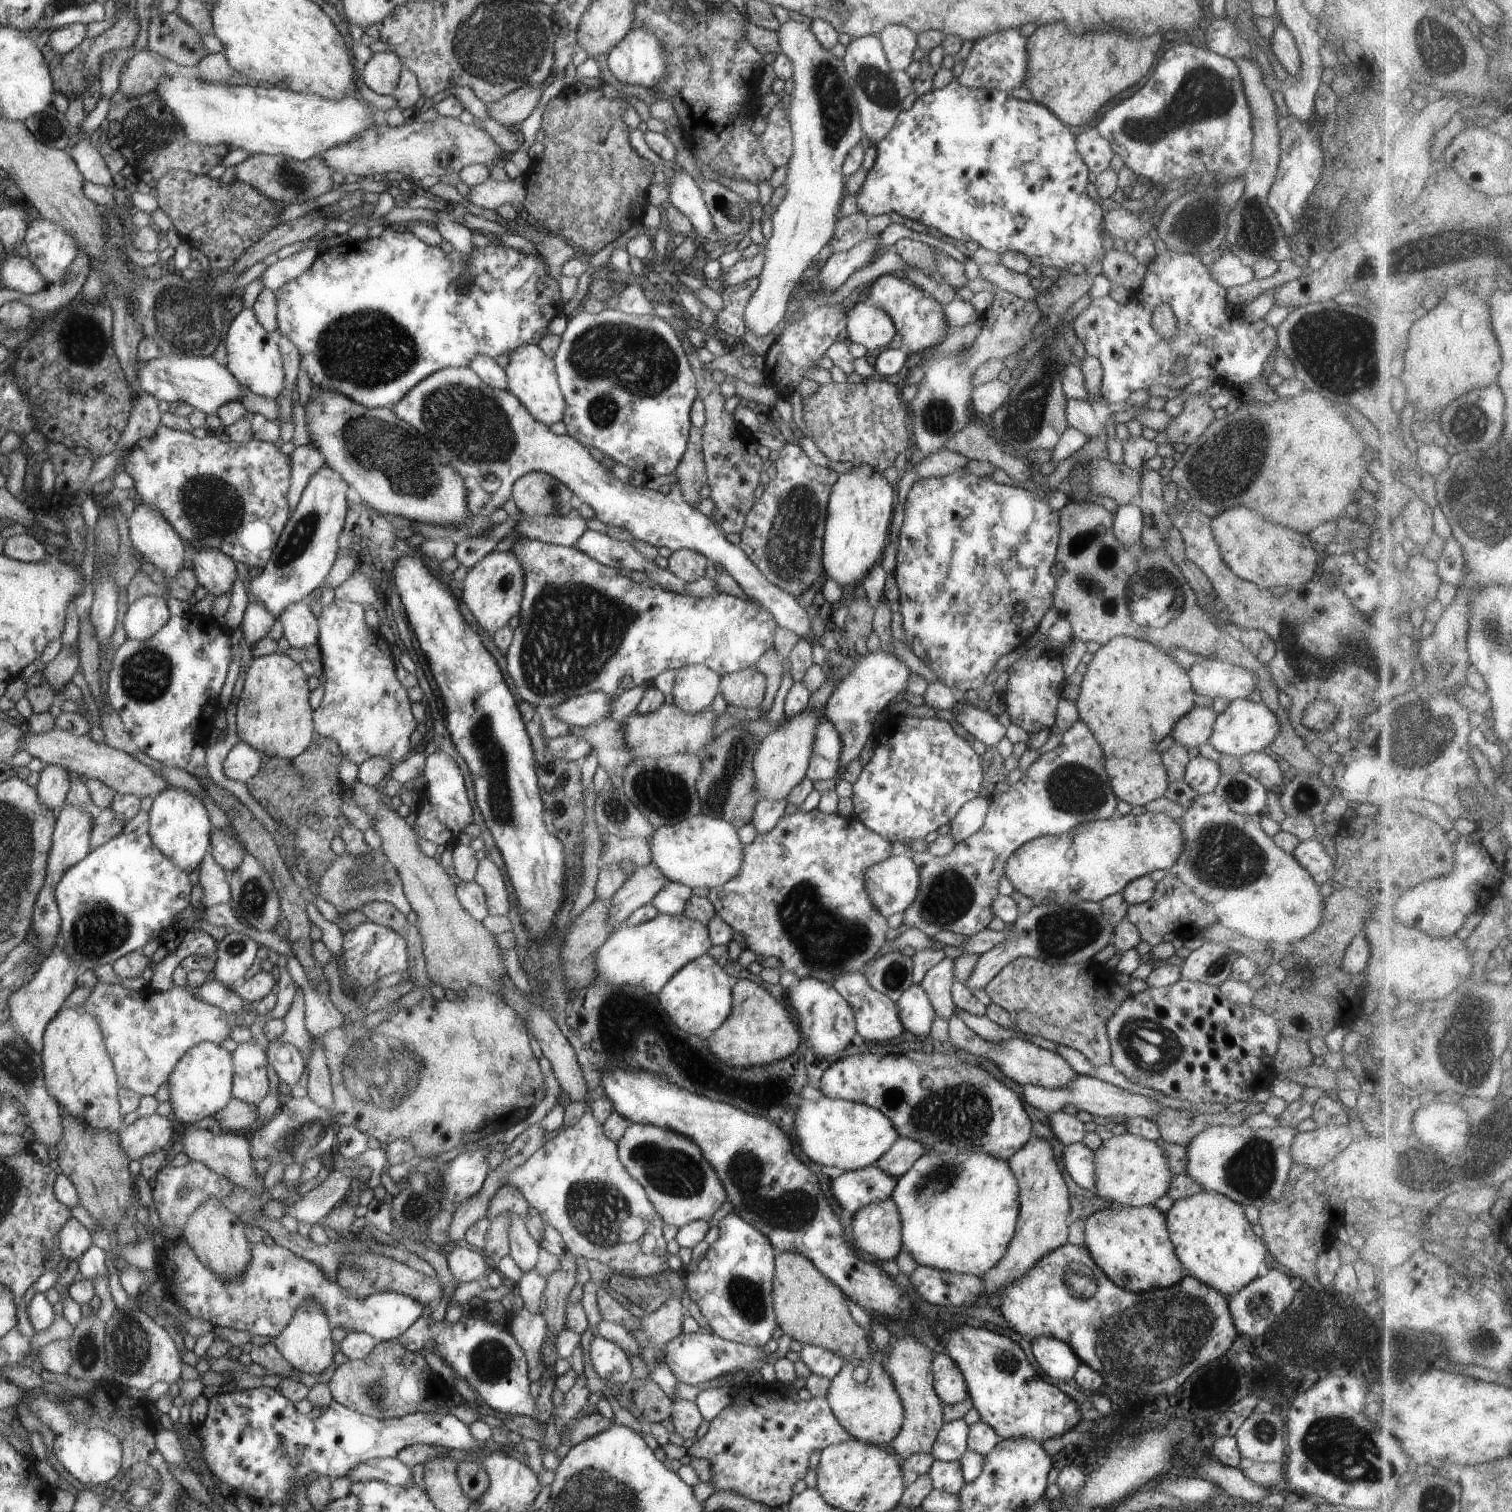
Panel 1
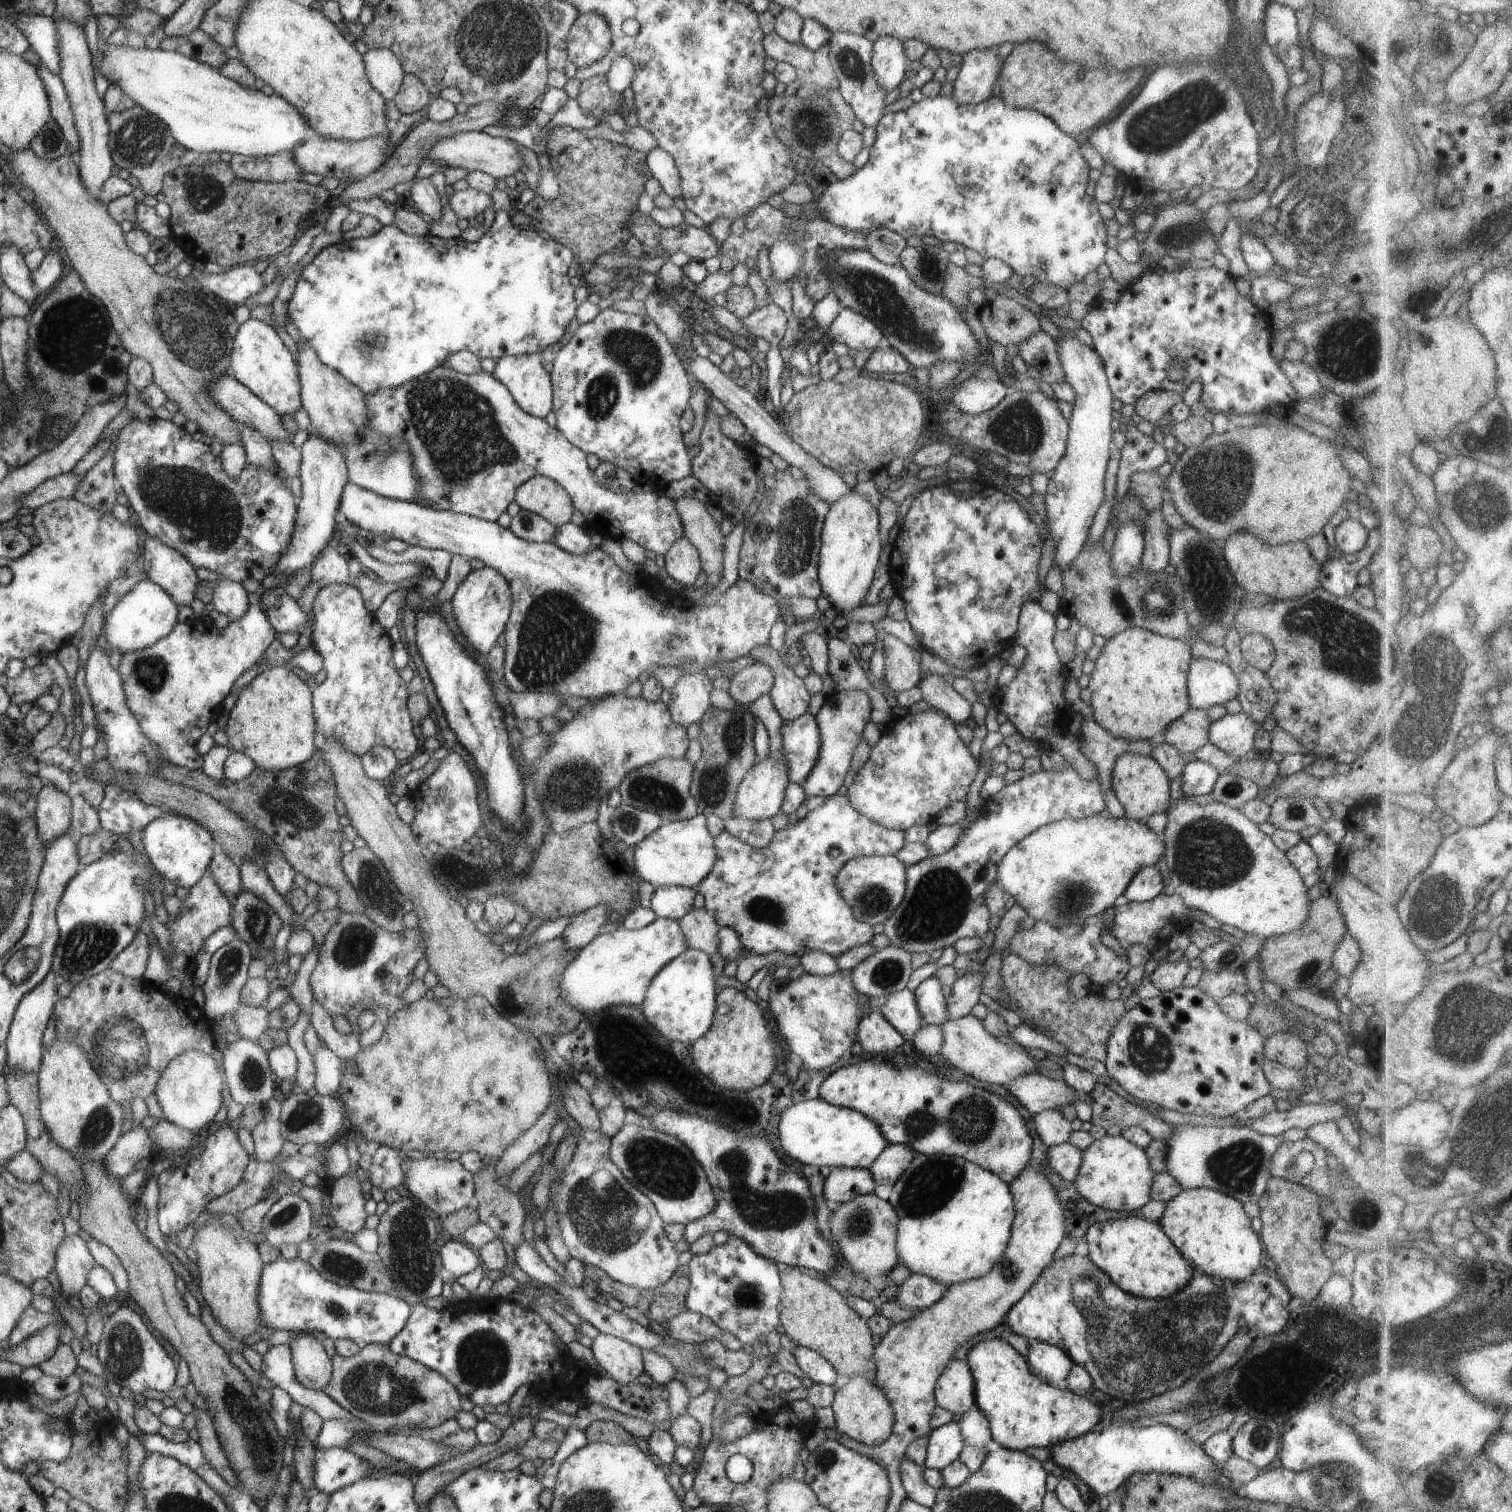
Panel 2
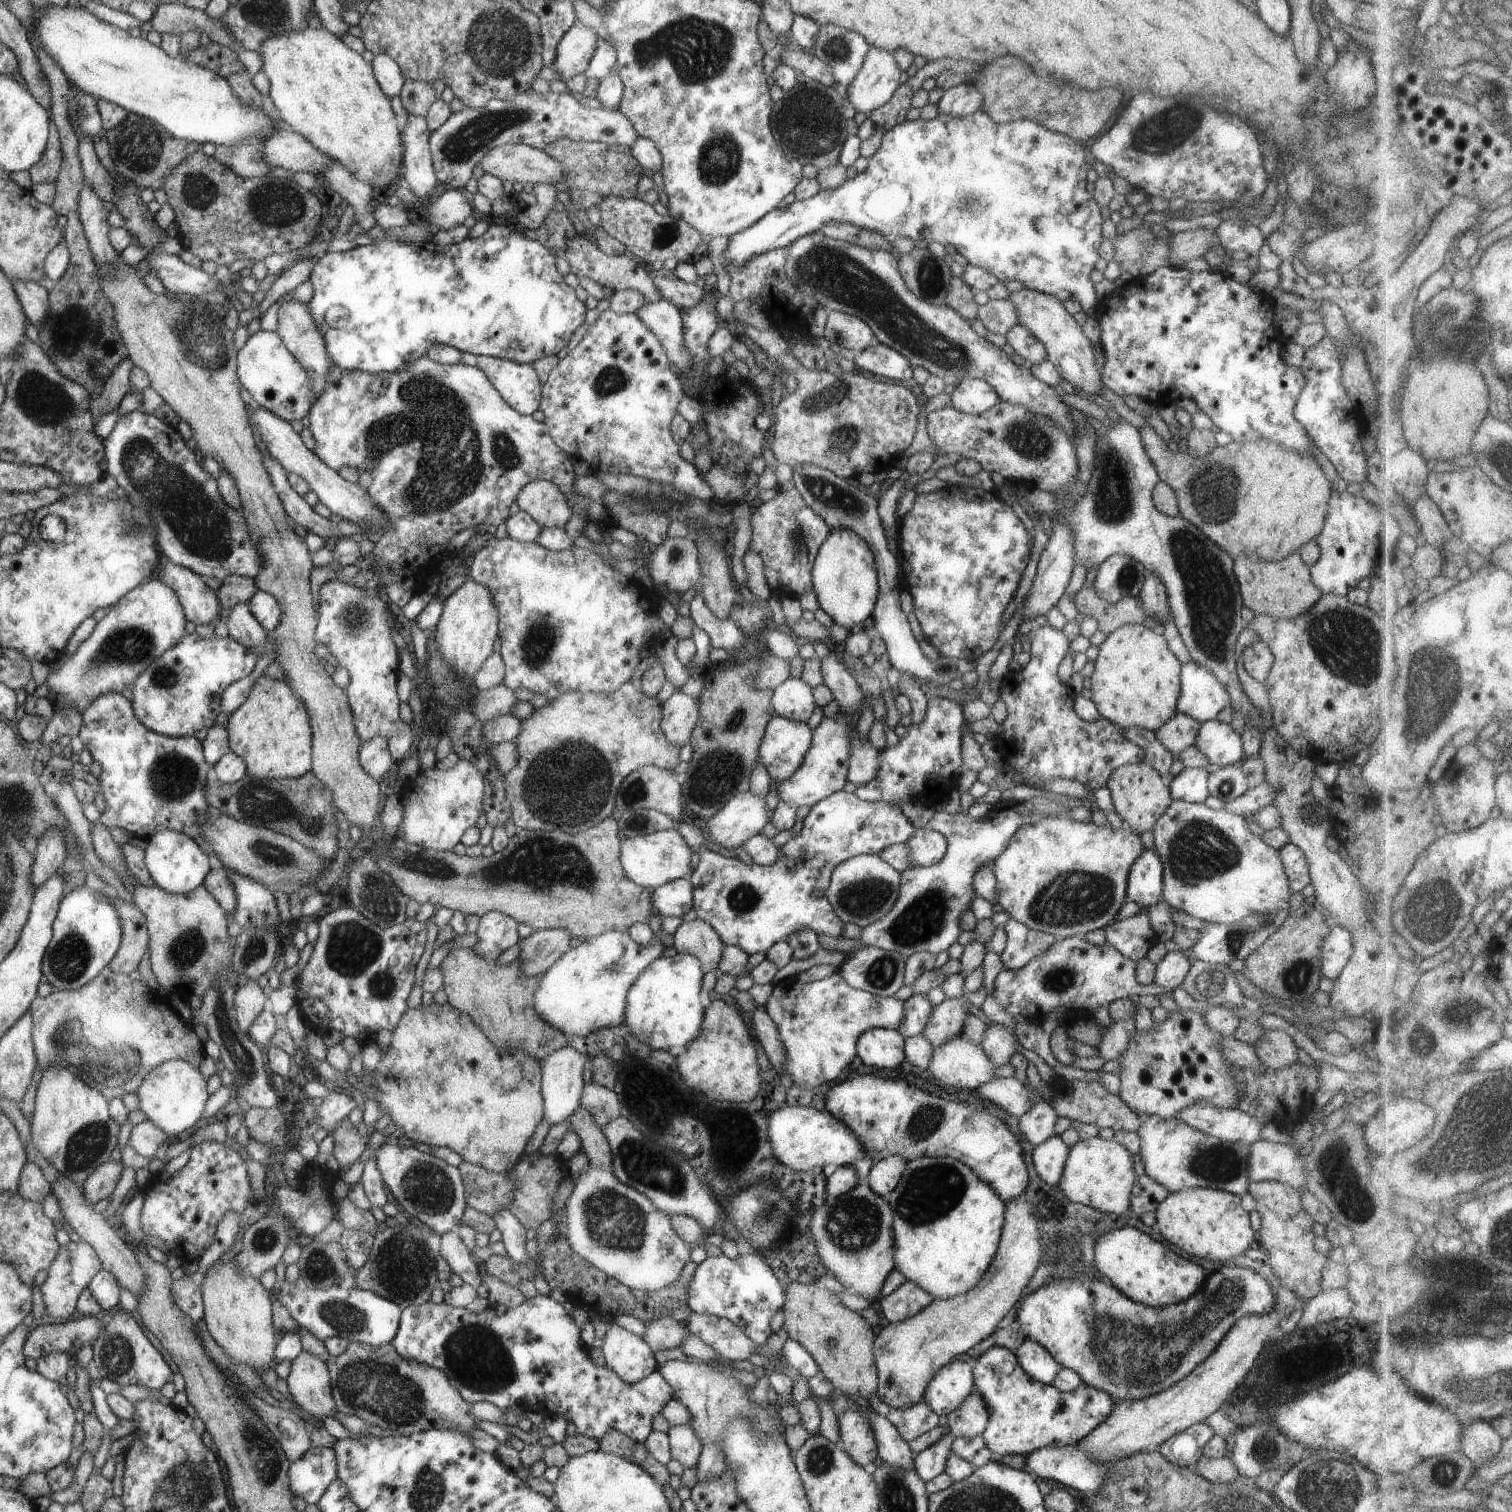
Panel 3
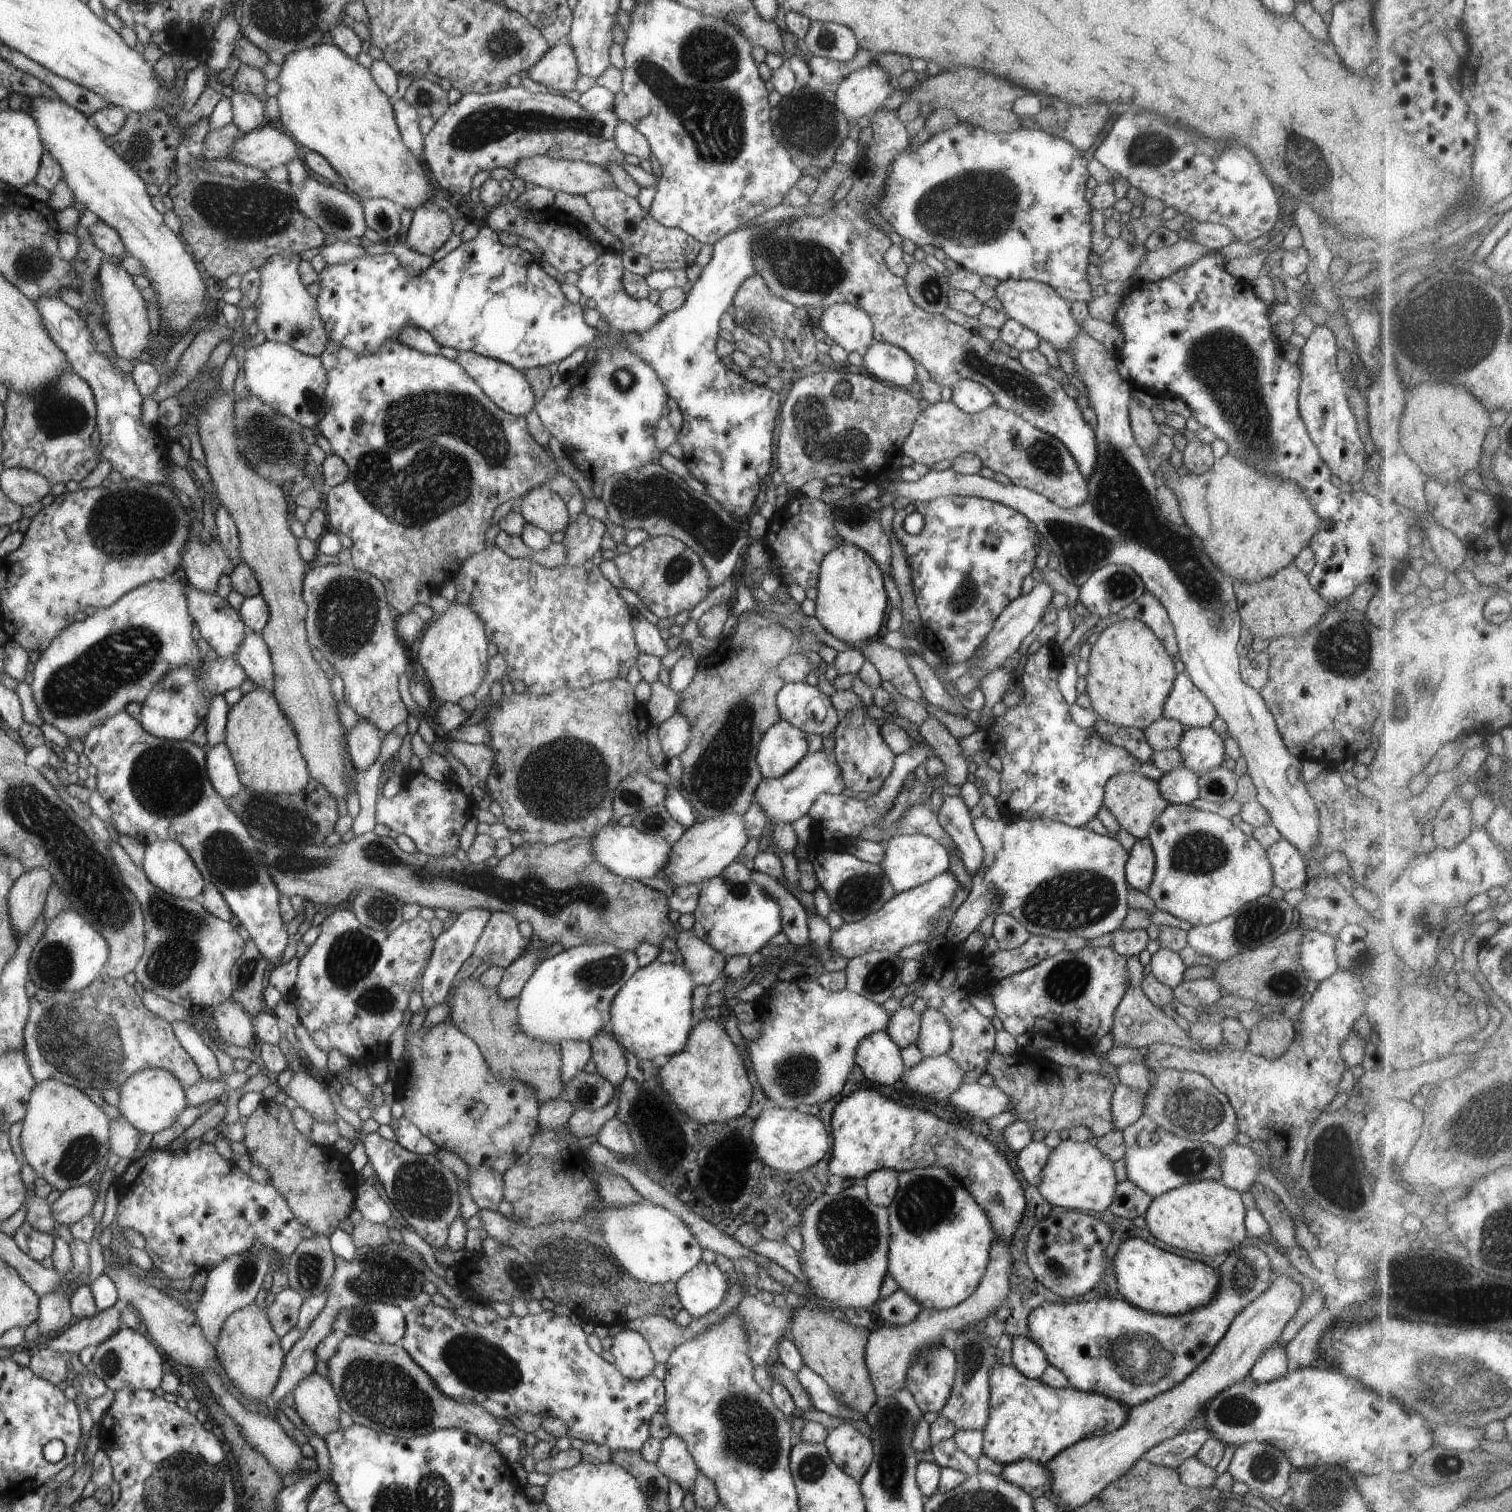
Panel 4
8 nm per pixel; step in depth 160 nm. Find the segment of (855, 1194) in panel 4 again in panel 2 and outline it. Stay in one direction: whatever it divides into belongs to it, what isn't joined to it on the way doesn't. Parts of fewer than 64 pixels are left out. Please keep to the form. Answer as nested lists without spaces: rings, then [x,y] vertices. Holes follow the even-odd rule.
[[[876,1193],[860,1195],[834,1206],[829,1216],[832,1238],[840,1246],[842,1258],[857,1277],[884,1277],[899,1263],[896,1250],[898,1219],[894,1207]]]

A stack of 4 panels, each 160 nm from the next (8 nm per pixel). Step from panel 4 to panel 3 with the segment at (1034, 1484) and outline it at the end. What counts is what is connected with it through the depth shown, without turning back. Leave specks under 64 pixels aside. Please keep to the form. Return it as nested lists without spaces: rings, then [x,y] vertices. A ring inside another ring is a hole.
[[[1054,1445],[1053,1447],[1035,1450],[1031,1455],[1028,1455],[1023,1469],[1038,1480],[1052,1480],[1052,1482],[1058,1482],[1058,1484],[1062,1484],[1066,1488],[1074,1488],[1078,1492],[1088,1494],[1096,1492],[1104,1485],[1103,1476],[1107,1471],[1107,1464],[1093,1461],[1076,1445]]]

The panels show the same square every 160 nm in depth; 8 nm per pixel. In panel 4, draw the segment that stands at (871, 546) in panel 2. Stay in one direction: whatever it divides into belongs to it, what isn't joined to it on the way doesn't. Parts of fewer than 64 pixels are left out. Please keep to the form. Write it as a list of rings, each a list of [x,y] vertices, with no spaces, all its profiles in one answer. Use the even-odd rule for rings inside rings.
[[[845,542],[823,558],[816,586],[815,616],[822,626],[844,642],[876,638],[884,626],[888,598],[883,572],[875,560],[856,545]]]

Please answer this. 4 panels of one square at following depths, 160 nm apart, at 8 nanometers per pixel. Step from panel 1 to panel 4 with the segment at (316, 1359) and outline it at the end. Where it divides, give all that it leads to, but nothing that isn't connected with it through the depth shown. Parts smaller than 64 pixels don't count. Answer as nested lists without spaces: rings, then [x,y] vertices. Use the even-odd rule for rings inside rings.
[[[314,1372],[298,1384],[293,1394],[300,1420],[313,1434],[324,1440],[326,1435],[341,1429],[340,1397],[334,1386],[330,1386],[330,1380]]]

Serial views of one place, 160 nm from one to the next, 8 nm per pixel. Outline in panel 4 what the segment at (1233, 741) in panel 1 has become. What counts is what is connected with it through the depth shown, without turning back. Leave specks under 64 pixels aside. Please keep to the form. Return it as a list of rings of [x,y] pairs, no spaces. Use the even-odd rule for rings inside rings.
[[[1210,727],[1187,729],[1176,749],[1179,750],[1182,767],[1193,770],[1197,775],[1228,763],[1224,740]]]

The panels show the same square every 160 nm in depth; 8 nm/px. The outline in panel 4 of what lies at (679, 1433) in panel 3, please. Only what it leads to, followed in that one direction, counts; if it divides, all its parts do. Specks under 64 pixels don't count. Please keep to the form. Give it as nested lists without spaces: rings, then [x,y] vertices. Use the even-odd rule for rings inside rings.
[[[670,1434],[661,1442],[661,1451],[655,1463],[663,1474],[669,1478],[669,1482],[677,1482],[678,1486],[684,1491],[684,1494],[685,1492],[692,1493],[699,1470],[694,1459],[688,1452],[686,1443],[679,1436]]]

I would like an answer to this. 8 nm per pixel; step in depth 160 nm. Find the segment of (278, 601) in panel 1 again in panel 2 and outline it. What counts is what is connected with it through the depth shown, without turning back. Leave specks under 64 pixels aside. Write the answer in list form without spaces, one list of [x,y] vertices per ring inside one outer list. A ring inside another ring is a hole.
[[[310,435],[302,444],[301,473],[299,479],[302,484],[302,499],[297,505],[296,529],[293,532],[293,542],[289,552],[279,560],[275,572],[288,572],[310,568],[318,554],[326,548],[330,540],[330,532],[334,530],[334,514],[340,509],[341,498],[346,486],[346,461],[343,450],[333,442],[320,435]]]

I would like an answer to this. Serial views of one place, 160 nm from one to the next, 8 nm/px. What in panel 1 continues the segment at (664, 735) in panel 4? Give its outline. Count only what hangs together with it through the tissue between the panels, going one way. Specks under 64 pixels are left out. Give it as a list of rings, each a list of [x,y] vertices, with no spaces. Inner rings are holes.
[[[690,665],[676,670],[672,689],[673,704],[690,714],[710,708],[719,691],[721,677],[704,665]]]

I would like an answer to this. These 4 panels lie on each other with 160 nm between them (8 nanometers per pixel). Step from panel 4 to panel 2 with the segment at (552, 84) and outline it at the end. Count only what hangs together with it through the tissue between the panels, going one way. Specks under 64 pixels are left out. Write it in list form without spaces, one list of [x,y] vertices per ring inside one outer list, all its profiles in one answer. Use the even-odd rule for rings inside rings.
[[[581,11],[566,37],[568,60],[586,68],[610,54],[611,32],[605,18]]]

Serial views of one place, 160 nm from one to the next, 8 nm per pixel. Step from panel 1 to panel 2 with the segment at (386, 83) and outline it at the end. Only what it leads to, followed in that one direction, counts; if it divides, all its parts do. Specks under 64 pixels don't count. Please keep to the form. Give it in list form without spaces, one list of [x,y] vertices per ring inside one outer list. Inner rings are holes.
[[[376,48],[366,52],[365,61],[369,81],[386,100],[392,100],[398,94],[405,75],[399,58],[388,49]]]

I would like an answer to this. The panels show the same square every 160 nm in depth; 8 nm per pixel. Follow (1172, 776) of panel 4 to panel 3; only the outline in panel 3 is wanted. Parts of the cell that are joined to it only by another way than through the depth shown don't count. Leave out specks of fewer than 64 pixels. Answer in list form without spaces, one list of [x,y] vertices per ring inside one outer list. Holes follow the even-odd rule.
[[[1203,768],[1183,769],[1168,781],[1169,791],[1173,800],[1187,803],[1204,803],[1209,796],[1208,777],[1210,770]]]

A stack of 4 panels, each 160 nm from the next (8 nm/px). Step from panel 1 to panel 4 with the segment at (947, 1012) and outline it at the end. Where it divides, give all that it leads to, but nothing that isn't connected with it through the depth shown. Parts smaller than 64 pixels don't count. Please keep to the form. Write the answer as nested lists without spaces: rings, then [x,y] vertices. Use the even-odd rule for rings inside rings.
[[[900,1007],[891,1014],[884,1031],[901,1050],[916,1044],[921,1027],[921,1016],[911,1007]]]

